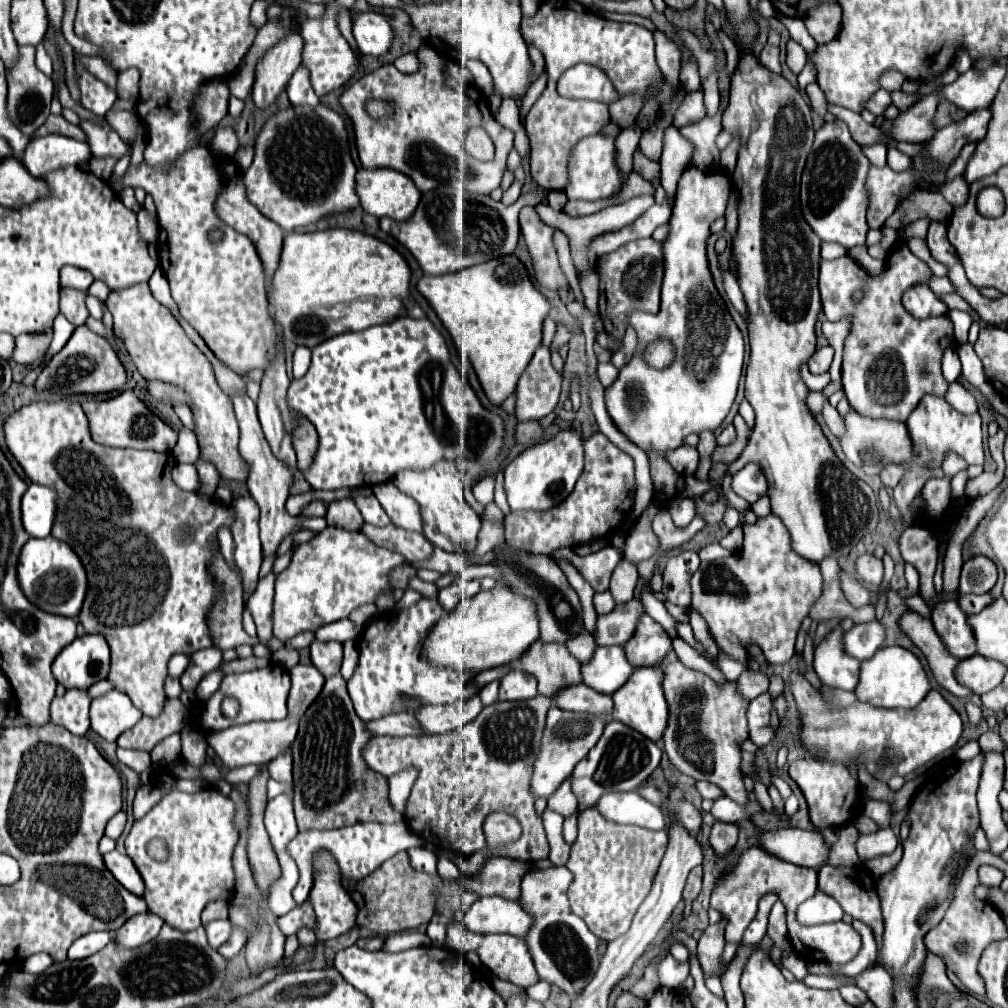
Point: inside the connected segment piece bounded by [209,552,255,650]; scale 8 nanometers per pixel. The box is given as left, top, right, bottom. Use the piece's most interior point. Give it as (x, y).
(227, 624)

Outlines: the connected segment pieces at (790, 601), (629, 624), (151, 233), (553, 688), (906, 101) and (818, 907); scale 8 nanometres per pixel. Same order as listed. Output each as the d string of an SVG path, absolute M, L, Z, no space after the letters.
M769 514L755 524L745 524L743 533L740 553L709 564L701 562L691 578L691 610L705 618L713 640L727 658L749 668L747 648L757 644L769 664L785 664L795 654L795 638L803 618L821 594L821 572L817 564L809 564L791 550L789 532L777 516Z
M633 598L627 604L617 604L613 612L599 616L597 620L597 646L621 646L633 634L635 628L645 614L645 608L639 598Z
M141 210L141 212L137 214L137 222L139 222L141 242L143 242L145 246L149 246L151 242L155 242L155 240L157 240L157 226L155 226L155 222L151 220L151 216L149 216L145 210Z
M537 640L525 656L521 656L521 668L539 680L539 694L551 700L563 688L581 684L581 664L569 654L565 644L545 644Z
M891 92L891 100L899 108L899 112L905 112L913 104L913 96L905 92Z
M817 890L815 896L803 902L797 910L797 920L803 924L835 922L835 920L841 920L841 916L843 916L841 906L821 890Z

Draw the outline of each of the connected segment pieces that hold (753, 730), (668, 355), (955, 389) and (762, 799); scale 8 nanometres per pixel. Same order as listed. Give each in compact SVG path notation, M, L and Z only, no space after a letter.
M761 694L755 700L751 700L747 708L747 722L749 722L749 738L757 748L763 748L775 732L769 728L769 708L771 708L771 696Z
M667 338L651 342L645 348L645 352L643 352L643 360L645 360L647 366L651 366L655 370L663 370L663 368L671 366L673 360L675 360L675 346L673 346L673 342L667 340Z
M959 382L949 384L945 400L961 414L977 414L977 402L975 402L973 394L967 388L963 388Z
M752 776L752 779L754 780L753 792L756 795L758 802L766 812L774 814L773 803L769 796L767 787L757 781L755 776Z

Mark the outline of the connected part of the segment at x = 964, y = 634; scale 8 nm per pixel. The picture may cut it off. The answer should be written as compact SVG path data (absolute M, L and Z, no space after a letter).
M941 600L931 610L937 634L949 648L949 652L961 660L977 654L975 632L967 622L967 614L961 612L957 600Z

